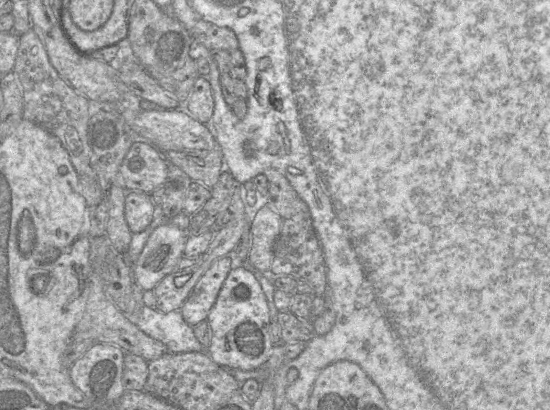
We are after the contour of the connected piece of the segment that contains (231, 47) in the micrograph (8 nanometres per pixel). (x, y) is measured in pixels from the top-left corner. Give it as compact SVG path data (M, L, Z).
M200 18L190 31L194 42L203 45L206 49L226 50L232 52L239 49L235 33L227 27L219 27Z

